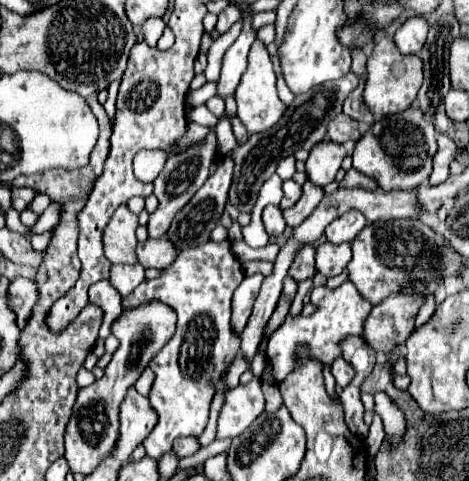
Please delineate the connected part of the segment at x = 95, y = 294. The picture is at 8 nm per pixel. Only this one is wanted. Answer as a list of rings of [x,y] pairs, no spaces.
[[[105,279],[105,281],[97,281],[95,285],[91,285],[89,289],[89,301],[103,307],[105,311],[105,319],[103,325],[99,329],[99,339],[105,339],[109,335],[109,327],[111,323],[117,319],[117,315],[123,311],[121,309],[121,295],[117,293],[117,289]]]

